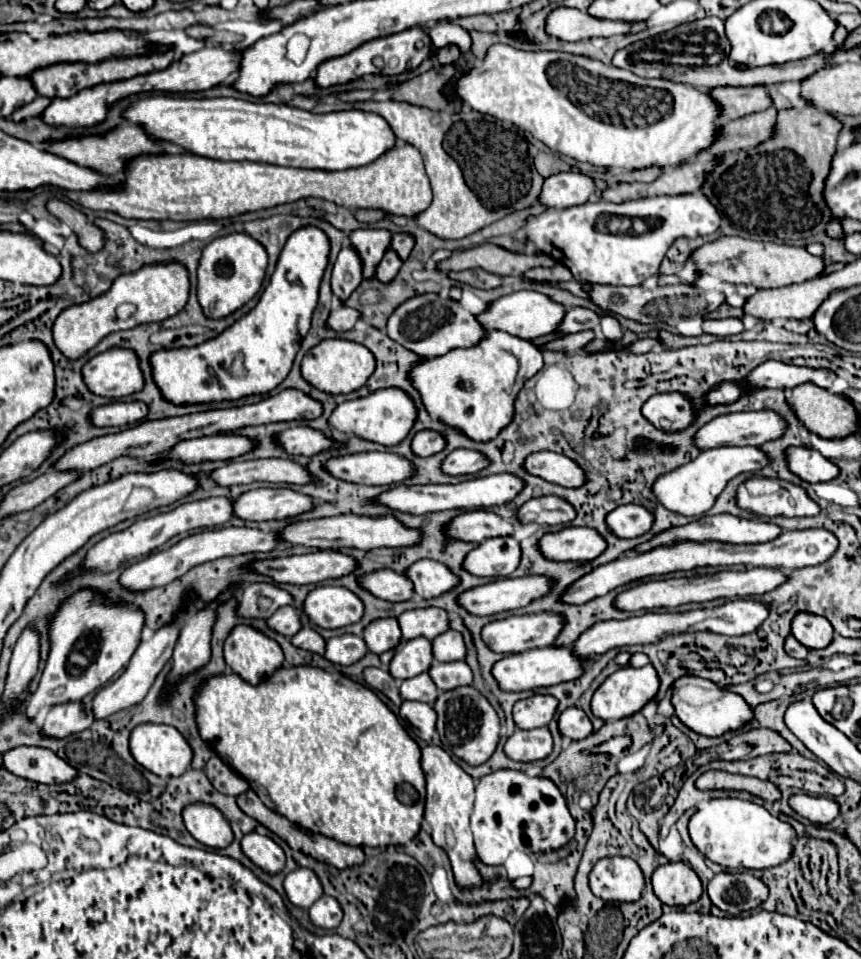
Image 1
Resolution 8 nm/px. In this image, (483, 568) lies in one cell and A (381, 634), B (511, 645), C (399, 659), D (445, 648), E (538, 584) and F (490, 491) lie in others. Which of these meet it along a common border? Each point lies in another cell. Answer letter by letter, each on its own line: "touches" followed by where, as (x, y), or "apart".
A: apart
B: apart
C: apart
D: apart
E: touches (503, 577)
F: apart

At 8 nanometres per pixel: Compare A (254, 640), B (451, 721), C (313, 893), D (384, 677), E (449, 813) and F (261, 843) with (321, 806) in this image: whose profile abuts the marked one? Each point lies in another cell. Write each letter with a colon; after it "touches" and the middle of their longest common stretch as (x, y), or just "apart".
A: touches (259, 681)
B: apart
C: apart
D: touches (369, 687)
E: touches (425, 783)
F: apart

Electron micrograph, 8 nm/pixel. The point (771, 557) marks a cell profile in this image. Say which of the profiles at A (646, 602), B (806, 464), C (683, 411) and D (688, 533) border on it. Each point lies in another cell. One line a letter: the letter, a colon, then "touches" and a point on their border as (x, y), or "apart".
A: touches (769, 567)
B: apart
C: apart
D: touches (707, 541)

